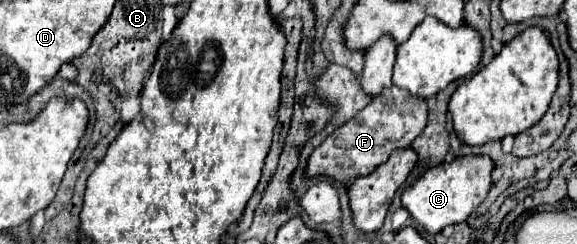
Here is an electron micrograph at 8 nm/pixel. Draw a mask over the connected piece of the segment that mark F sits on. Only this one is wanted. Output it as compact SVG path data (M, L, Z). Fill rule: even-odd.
M395 85L389 89L383 89L383 93L373 97L373 101L361 113L357 113L351 121L347 121L333 135L329 135L311 153L307 171L309 175L323 173L343 185L351 185L355 177L369 175L377 165L385 163L391 151L409 147L413 139L419 133L423 133L427 125L427 117L429 117L429 107L423 97L413 97L411 93Z

